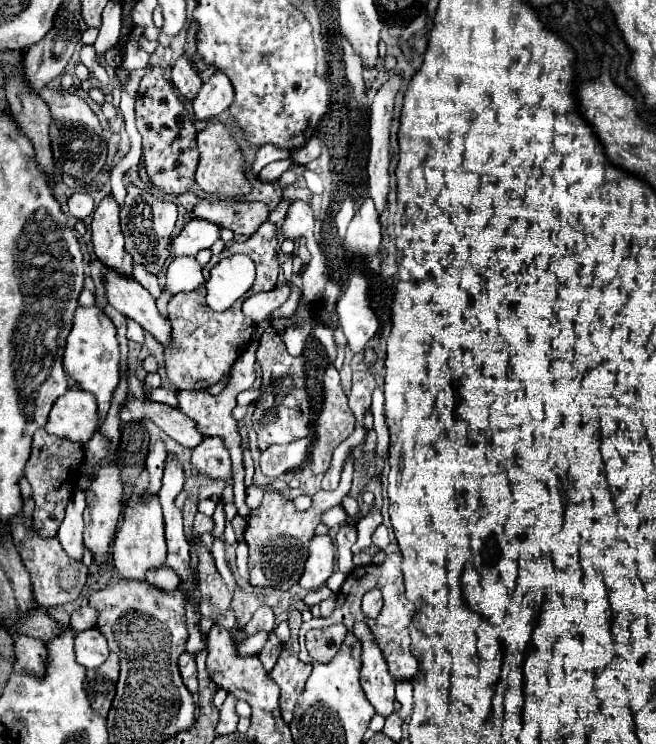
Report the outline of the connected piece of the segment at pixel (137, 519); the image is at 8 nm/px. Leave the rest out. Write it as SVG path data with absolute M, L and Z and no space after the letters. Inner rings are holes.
M158 497L150 499L148 503L142 503L138 499L126 501L126 519L122 523L122 529L114 541L114 565L118 573L124 579L144 583L146 573L150 569L158 569L166 561L166 541L164 541L164 519L162 519L162 507L158 503Z

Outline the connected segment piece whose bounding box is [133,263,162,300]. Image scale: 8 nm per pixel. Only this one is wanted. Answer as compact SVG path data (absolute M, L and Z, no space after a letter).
M133 264L133 276L143 286L148 289L149 293L158 299L162 294L162 288L159 286L157 277L147 271L142 264Z

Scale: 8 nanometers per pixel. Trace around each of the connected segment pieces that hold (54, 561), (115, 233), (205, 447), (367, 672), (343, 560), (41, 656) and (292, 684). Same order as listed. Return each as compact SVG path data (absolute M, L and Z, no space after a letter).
M24 499L24 511L22 515L18 515L18 519L14 519L14 525L12 525L12 541L22 557L22 565L30 573L30 581L34 587L34 599L38 601L40 607L54 607L54 605L70 603L80 595L86 583L86 577L88 577L88 567L82 561L72 559L64 551L58 535L40 537L32 525L32 513L34 513L34 501Z
M106 195L92 215L92 245L96 257L110 269L132 273L132 255L124 249L124 235L120 229L120 205L114 195Z
M206 437L200 445L196 445L192 449L190 463L194 469L198 469L198 473L210 479L220 479L220 481L232 479L230 455L220 437Z
M366 623L354 625L354 635L362 643L362 671L360 671L360 683L374 705L376 713L388 717L394 711L394 683L396 679L388 671L388 663L382 655L382 649L378 647L370 627Z
M340 527L336 535L336 555L338 555L338 569L346 575L352 573L352 545L356 543L356 529L354 527Z
M26 635L14 637L16 643L16 663L14 671L34 671L42 675L42 665L46 663L46 645L40 639L32 639Z
M298 609L290 611L288 625L290 625L292 637L290 637L288 643L282 645L282 653L278 657L278 663L268 673L276 681L276 685L280 687L280 691L282 691L280 693L280 711L282 711L282 719L286 723L292 721L296 699L302 693L302 689L306 685L306 679L308 679L308 675L312 671L312 665L302 663L298 659L298 629L302 625Z

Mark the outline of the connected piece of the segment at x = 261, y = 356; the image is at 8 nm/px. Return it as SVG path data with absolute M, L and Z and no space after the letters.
M268 327L260 335L256 357L262 367L262 383L260 383L260 397L256 401L256 409L252 415L252 427L258 435L258 449L264 451L274 443L284 445L310 433L310 403L304 383L304 359L292 357L286 351L274 327Z

